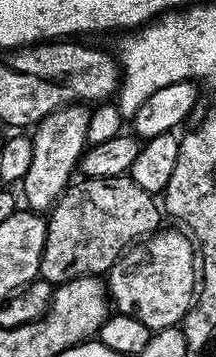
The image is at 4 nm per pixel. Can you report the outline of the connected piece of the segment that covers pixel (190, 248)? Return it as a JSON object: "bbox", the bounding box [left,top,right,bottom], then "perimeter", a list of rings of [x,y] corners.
{"bbox":[106,228,198,331],"perimeter":[[[175,228],[166,229],[157,232],[147,242],[148,261],[142,262],[129,273],[113,272],[106,281],[106,289],[115,312],[138,319],[153,331],[179,326],[192,308],[194,294],[198,289],[198,253],[189,234]]]}

